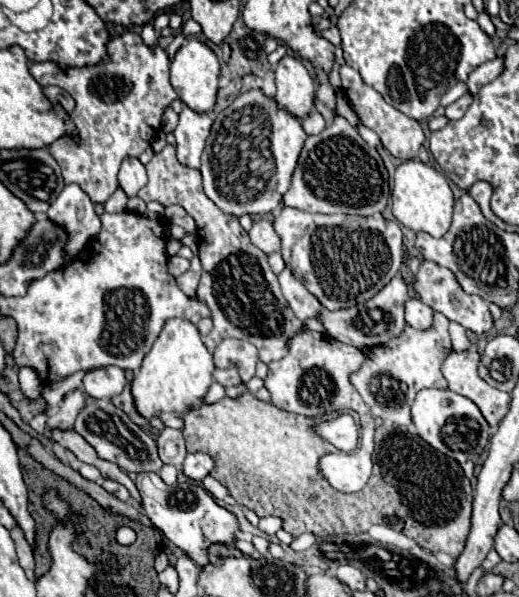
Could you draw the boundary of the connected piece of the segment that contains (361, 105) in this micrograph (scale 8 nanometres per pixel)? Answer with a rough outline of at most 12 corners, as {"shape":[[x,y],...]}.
{"shape":[[349,65],[343,93],[359,121],[397,159],[415,159],[425,141],[415,119],[389,107]]}

